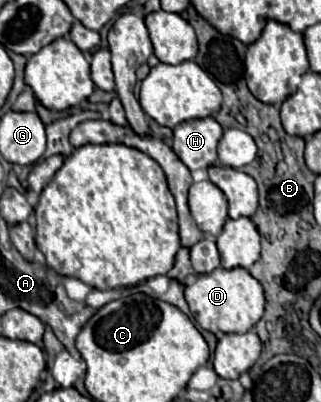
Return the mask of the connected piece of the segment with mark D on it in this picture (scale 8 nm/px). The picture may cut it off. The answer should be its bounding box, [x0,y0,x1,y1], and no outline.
[184,269,264,333]

